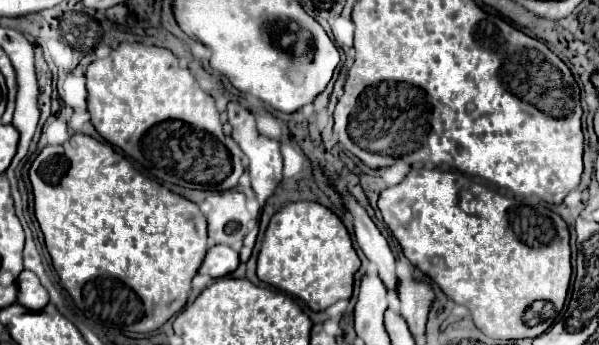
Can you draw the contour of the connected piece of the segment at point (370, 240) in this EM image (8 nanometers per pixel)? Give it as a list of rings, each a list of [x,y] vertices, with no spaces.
[[[341,190],[341,194],[343,194],[343,200],[345,200],[345,206],[353,214],[355,236],[357,236],[357,242],[359,242],[363,254],[369,258],[369,262],[373,262],[377,266],[379,278],[385,284],[385,288],[389,292],[397,294],[399,282],[397,282],[397,274],[395,274],[395,258],[391,254],[391,248],[389,248],[387,240],[377,230],[377,226],[369,218],[369,214],[357,204],[357,200],[345,190]]]

